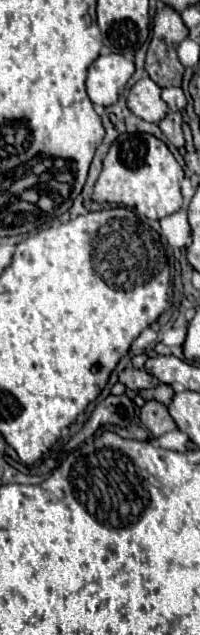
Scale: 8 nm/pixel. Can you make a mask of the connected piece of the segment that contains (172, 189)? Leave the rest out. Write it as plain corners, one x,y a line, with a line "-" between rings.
122,134
110,146
104,158
102,172
94,184
92,200
110,202
136,210
150,220
160,220
162,216
174,214
182,208
180,180
184,178
182,166
176,162
168,146
154,138
152,134

